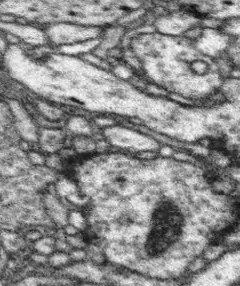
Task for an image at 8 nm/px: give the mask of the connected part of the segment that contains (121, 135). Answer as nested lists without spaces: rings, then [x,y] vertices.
[[[119,123],[100,129],[100,136],[106,139],[111,147],[117,147],[120,151],[128,151],[131,154],[142,151],[156,152],[161,148],[161,144],[151,136]]]

